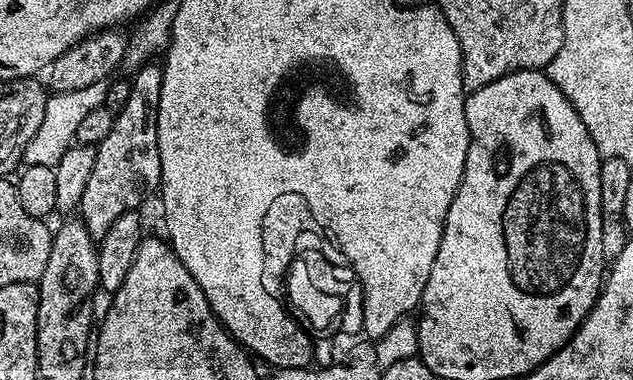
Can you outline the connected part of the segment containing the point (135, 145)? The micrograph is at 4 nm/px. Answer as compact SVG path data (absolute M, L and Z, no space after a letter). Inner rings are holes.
M146 63L132 74L131 80L131 95L127 95L127 103L116 110L107 139L96 142L95 168L91 170L91 179L87 179L87 187L83 187L83 199L79 206L79 220L98 243L119 215L132 209L140 210L145 192L156 190L161 183L157 120L163 68L157 63Z

